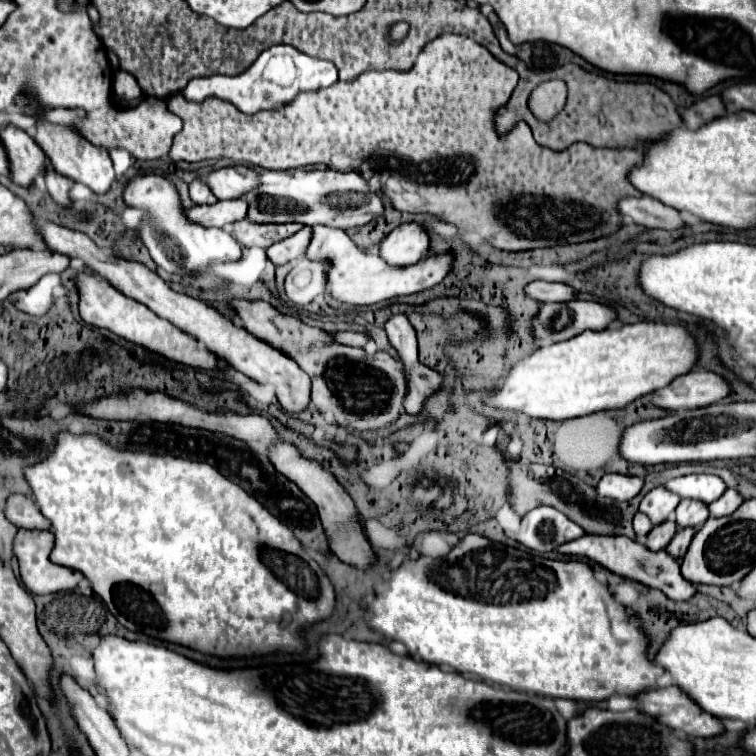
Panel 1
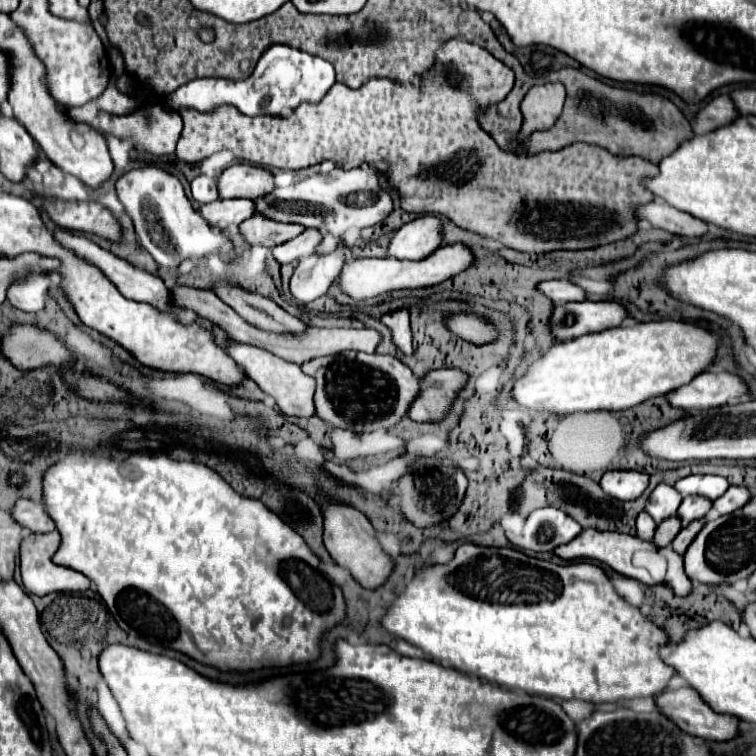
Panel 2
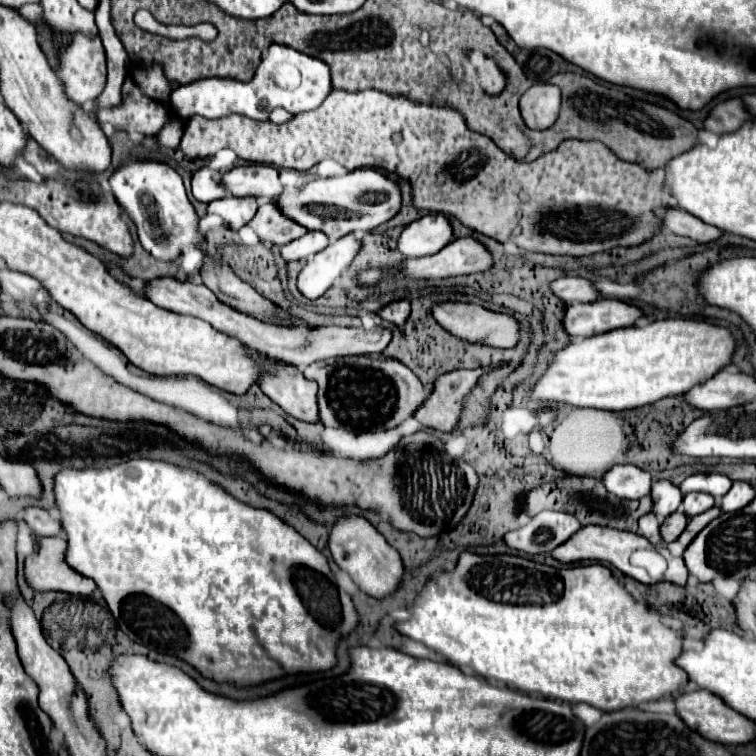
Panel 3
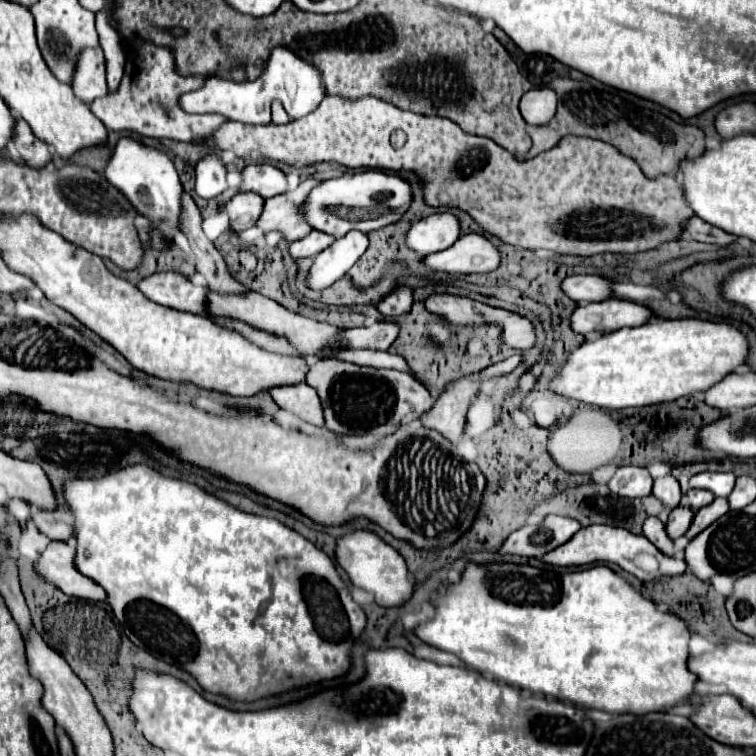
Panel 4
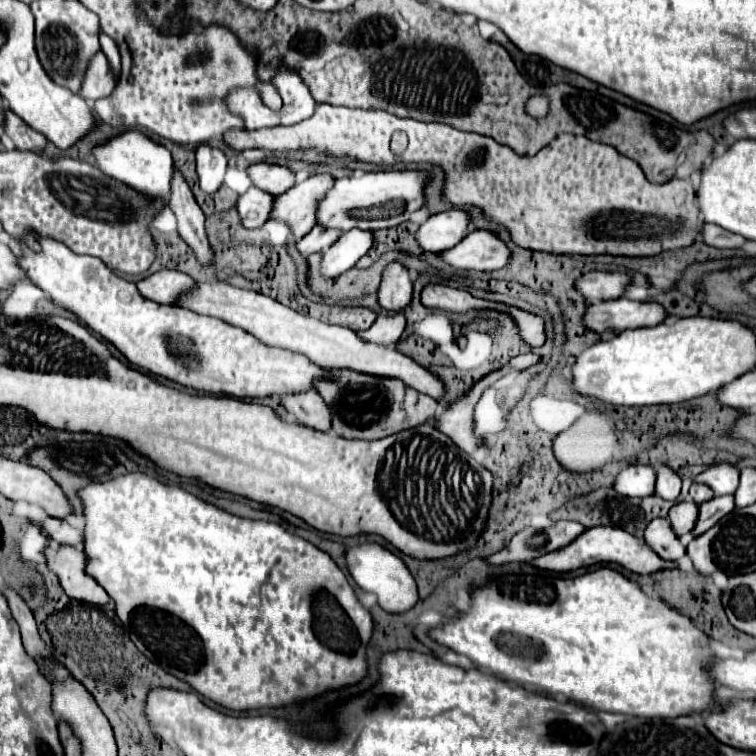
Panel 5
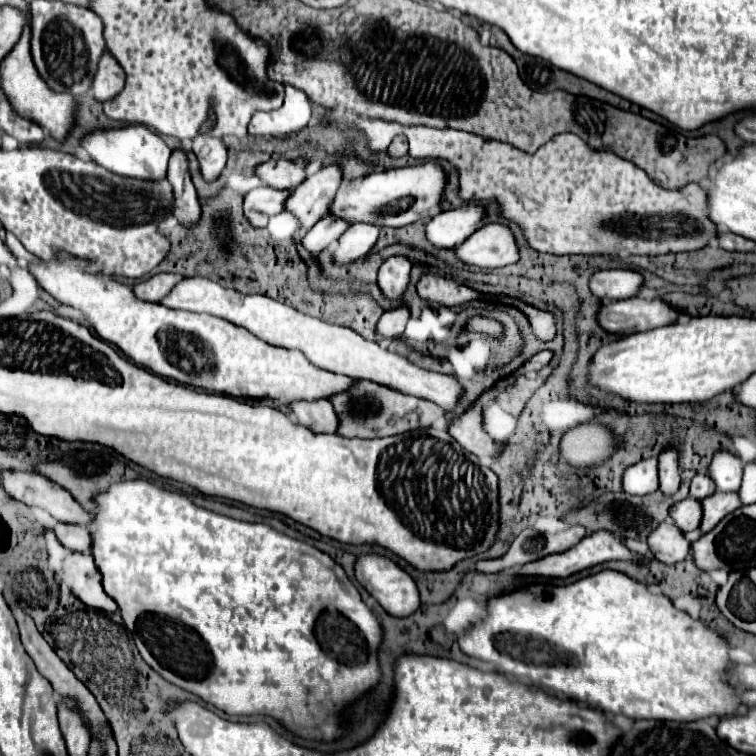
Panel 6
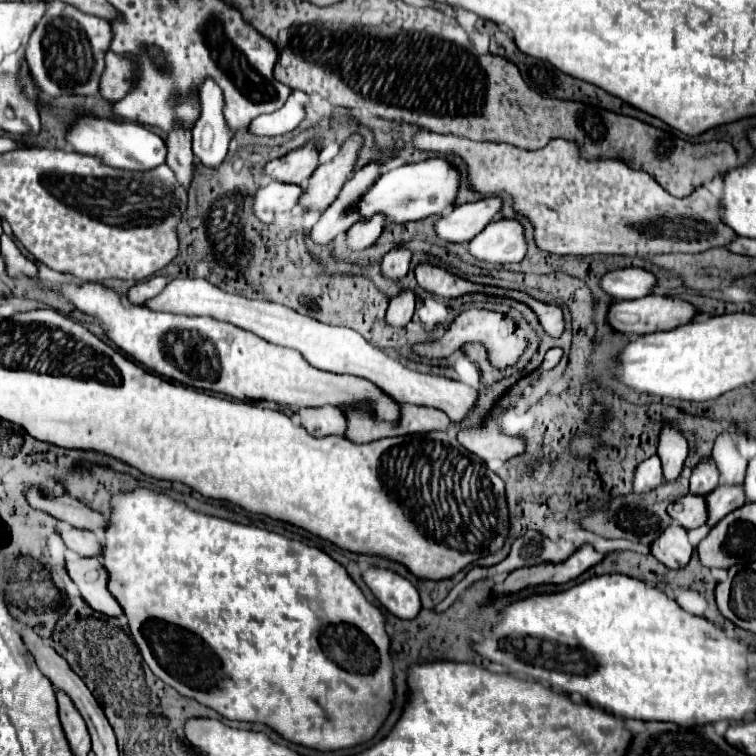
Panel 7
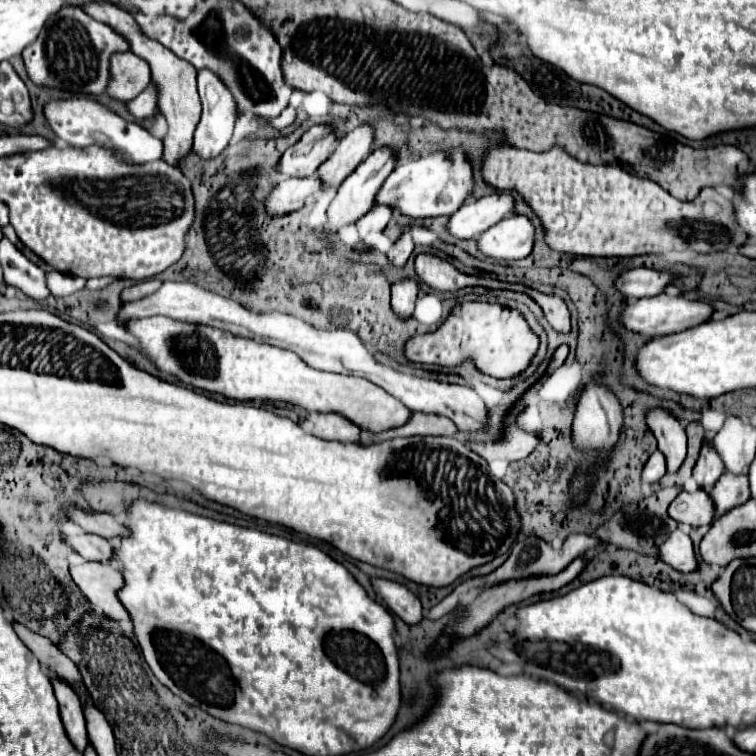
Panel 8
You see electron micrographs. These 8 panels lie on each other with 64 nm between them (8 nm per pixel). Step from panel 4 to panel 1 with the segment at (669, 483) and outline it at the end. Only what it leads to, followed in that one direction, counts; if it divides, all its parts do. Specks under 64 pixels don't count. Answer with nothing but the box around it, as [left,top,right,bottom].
[640,486,680,526]

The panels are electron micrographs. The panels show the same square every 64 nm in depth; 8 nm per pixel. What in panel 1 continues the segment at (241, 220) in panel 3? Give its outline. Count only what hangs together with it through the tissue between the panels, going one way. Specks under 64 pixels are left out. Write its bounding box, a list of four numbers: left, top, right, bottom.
[188,198,248,228]

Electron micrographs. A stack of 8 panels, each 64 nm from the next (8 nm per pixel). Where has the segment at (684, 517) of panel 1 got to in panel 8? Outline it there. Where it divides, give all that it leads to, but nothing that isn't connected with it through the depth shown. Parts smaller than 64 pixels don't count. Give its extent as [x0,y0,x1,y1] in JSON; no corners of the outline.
[692,442,724,490]

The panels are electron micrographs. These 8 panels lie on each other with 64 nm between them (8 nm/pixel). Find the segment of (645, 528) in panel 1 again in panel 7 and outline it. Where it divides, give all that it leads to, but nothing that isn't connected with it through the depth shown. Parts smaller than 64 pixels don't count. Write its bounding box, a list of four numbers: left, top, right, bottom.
[652,524,692,568]

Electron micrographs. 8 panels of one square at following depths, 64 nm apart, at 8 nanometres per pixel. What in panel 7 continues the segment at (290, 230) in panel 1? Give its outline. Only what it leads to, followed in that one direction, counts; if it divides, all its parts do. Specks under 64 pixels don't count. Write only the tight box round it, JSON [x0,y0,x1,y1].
[298,134,364,210]

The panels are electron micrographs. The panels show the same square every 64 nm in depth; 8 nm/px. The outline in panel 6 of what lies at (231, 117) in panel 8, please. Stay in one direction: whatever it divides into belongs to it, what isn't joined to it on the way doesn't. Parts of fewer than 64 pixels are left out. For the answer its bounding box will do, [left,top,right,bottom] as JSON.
[192,110,226,182]

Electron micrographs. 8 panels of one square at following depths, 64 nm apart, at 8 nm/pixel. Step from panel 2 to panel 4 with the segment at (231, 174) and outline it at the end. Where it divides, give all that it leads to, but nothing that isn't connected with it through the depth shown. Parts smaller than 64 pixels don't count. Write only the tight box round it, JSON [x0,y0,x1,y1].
[242,164,288,198]

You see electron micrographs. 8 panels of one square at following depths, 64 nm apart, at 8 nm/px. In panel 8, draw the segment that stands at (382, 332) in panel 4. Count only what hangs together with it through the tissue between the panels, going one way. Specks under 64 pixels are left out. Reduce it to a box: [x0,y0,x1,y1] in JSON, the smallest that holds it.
[392,278,418,316]

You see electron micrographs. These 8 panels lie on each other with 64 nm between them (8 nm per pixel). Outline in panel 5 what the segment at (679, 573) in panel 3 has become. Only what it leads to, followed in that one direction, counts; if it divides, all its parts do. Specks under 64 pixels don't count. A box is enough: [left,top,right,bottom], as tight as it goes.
[532,526,676,574]

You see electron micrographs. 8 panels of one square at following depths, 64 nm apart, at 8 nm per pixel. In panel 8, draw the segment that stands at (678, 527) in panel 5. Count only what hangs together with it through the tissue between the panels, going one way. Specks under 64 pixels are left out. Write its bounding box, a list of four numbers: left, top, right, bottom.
[668,490,714,528]

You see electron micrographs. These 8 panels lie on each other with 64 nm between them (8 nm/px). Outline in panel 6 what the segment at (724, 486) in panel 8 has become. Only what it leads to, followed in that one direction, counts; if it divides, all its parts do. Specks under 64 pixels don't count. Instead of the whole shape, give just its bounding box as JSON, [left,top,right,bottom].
[700,492,742,532]

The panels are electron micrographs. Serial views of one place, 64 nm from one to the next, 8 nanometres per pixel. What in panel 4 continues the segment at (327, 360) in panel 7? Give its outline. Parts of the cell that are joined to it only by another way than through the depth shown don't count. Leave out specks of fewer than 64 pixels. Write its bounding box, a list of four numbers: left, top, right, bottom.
[206,290,418,378]

